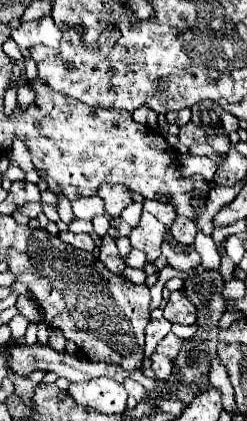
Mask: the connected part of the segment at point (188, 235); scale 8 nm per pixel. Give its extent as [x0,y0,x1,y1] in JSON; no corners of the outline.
[172,217,196,247]

